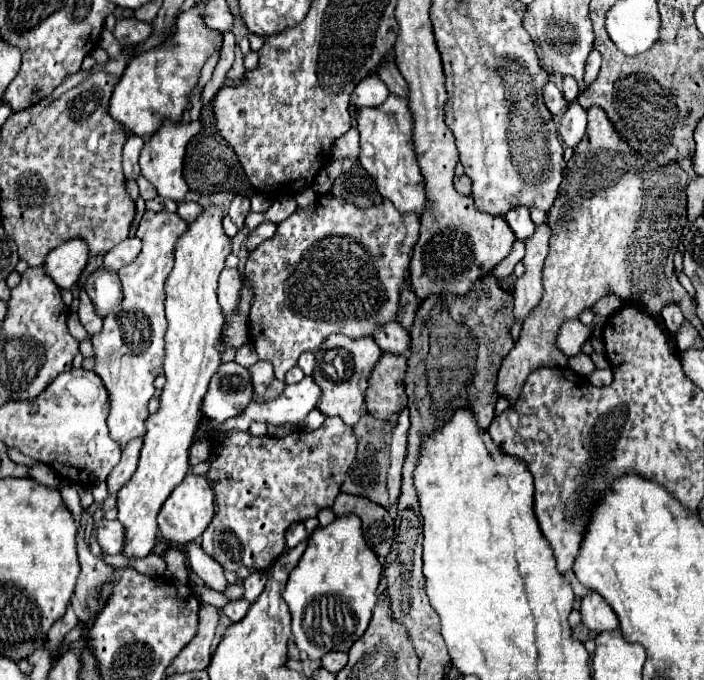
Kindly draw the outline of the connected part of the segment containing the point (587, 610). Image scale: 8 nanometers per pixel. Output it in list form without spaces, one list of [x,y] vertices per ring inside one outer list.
[[[590,592],[584,596],[580,614],[582,614],[582,624],[592,632],[602,634],[618,628],[618,616],[598,592]]]

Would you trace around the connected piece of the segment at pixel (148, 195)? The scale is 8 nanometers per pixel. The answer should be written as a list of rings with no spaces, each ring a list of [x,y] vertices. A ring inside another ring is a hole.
[[[142,174],[136,178],[136,182],[138,182],[138,188],[140,188],[140,198],[142,198],[142,200],[152,200],[152,198],[156,198],[154,186],[152,186]]]

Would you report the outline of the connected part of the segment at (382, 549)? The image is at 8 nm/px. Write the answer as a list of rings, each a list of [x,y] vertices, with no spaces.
[[[338,494],[332,510],[336,516],[356,514],[362,520],[364,538],[370,550],[378,556],[380,562],[384,562],[394,542],[394,518],[388,514],[388,510],[370,500],[350,494]]]

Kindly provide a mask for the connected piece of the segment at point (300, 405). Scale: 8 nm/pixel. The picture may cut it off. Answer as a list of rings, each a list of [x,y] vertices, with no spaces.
[[[306,376],[298,384],[288,384],[284,392],[272,402],[252,402],[244,414],[220,424],[224,434],[234,430],[248,430],[252,420],[268,424],[302,424],[304,418],[318,406],[322,388],[312,376]]]

